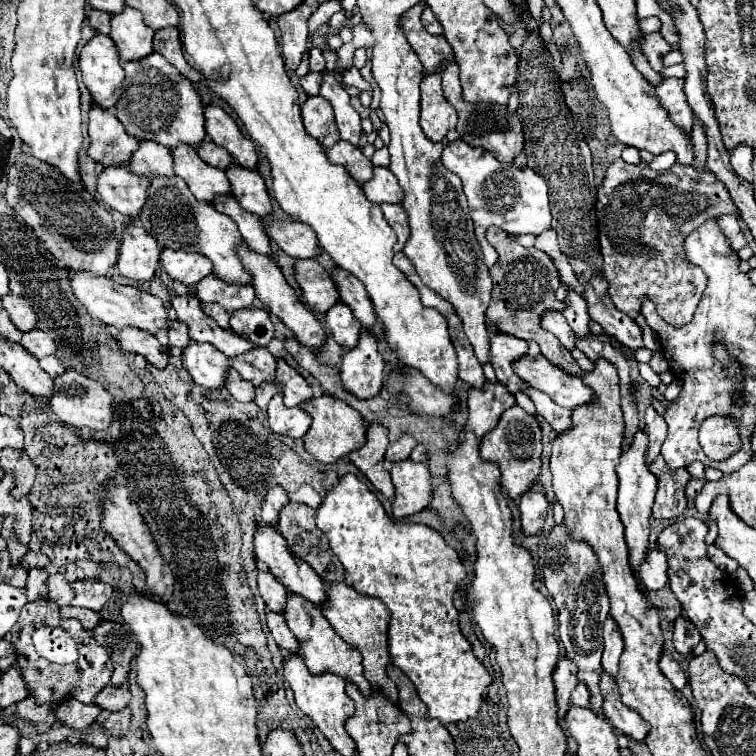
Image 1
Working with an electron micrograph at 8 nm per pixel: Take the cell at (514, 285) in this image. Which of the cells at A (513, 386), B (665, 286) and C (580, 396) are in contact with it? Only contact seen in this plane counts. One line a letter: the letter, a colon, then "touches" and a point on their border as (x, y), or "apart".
A: touches (508, 335)
B: apart
C: touches (559, 367)

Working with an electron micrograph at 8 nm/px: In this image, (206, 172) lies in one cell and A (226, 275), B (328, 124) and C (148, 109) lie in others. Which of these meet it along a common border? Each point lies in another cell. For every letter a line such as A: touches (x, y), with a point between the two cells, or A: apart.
A: touches (191, 191)
B: apart
C: touches (183, 143)

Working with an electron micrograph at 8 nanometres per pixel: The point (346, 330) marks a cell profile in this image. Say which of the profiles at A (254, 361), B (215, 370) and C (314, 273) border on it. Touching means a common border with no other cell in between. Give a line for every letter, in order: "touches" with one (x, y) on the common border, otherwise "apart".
A: apart
B: apart
C: touches (332, 306)

